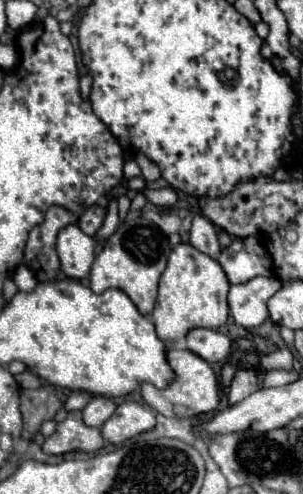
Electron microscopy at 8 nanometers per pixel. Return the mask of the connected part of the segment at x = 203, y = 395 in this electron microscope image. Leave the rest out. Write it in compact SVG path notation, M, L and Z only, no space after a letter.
M169 347L167 359L169 359L177 379L175 379L175 383L171 383L167 389L161 389L161 391L147 383L141 385L141 395L143 395L145 403L151 409L155 409L157 413L167 415L167 417L193 417L193 415L215 411L221 401L221 387L219 387L219 379L215 375L215 371L211 369L211 365L187 349Z

